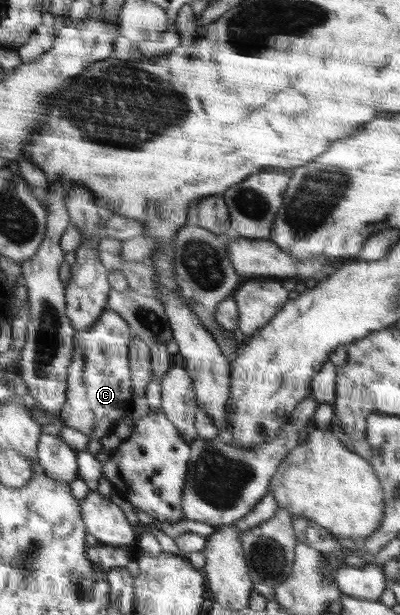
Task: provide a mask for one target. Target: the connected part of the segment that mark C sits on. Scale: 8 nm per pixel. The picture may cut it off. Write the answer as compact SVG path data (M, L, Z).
M106 308L87 331L75 330L74 356L69 368L66 402L59 412L65 427L84 432L90 440L105 436L127 412L131 398L129 344L132 333L127 321L115 310Z

